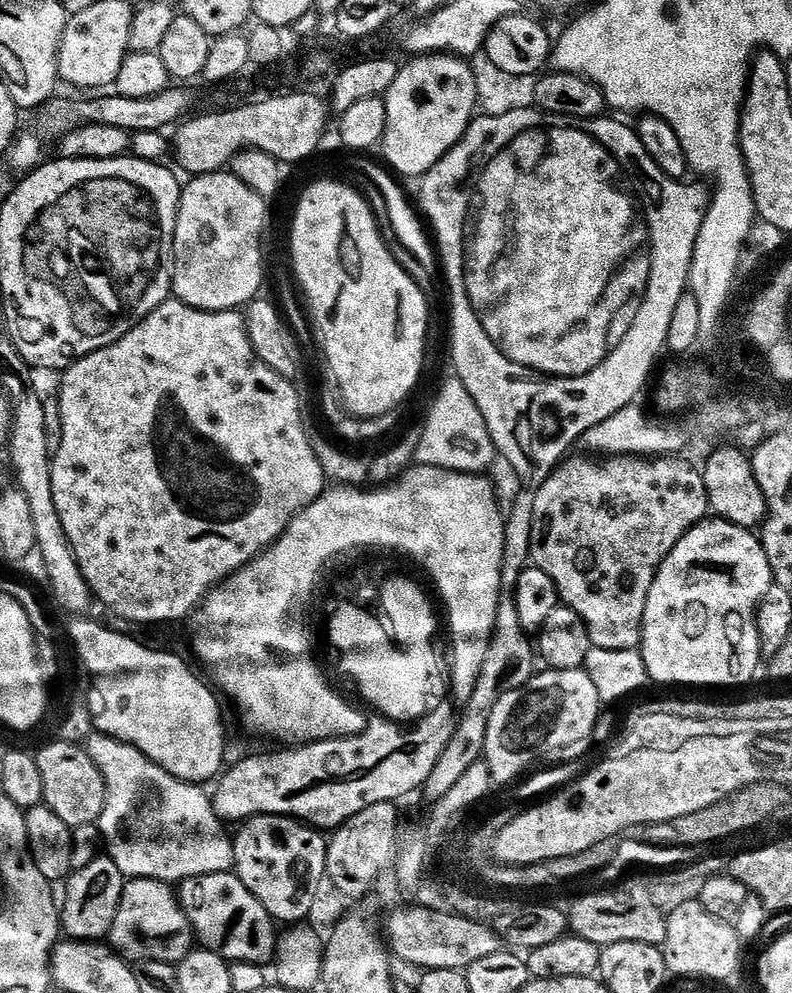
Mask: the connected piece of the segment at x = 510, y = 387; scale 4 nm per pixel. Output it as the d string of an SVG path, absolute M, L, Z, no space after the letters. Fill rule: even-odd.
M607 118L590 120L590 142L602 150L606 150L605 163L611 168L611 176L624 176L627 180L638 180L638 184L630 189L638 201L638 221L646 222L647 240L652 247L652 269L648 279L648 293L644 295L642 306L638 310L638 318L634 318L634 326L626 330L626 338L618 342L618 346L589 372L581 371L580 376L563 376L563 374L541 374L535 367L529 366L520 370L514 366L514 358L503 352L504 348L496 343L492 350L486 344L486 334L482 334L482 326L474 326L478 322L478 314L471 306L462 306L462 292L450 293L452 310L452 364L456 367L455 379L464 383L470 390L470 398L478 402L478 410L482 410L482 418L486 418L486 426L490 430L490 438L494 442L497 453L509 460L518 472L518 478L524 486L539 486L546 482L554 468L573 451L576 440L583 441L588 431L617 414L628 404L637 399L639 392L648 384L648 375L660 355L665 355L670 334L670 318L678 302L689 291L688 275L692 269L694 246L698 242L698 234L702 230L704 215L712 204L711 191L703 183L688 184L668 177L658 168L657 162L643 148L637 133Z

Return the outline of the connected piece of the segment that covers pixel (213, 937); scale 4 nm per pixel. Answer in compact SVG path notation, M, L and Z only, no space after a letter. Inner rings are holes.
M235 871L219 872L209 876L195 876L189 880L181 880L178 884L178 899L188 923L201 949L216 952L229 962L267 965L275 957L278 928L266 906L246 890L246 886L236 877Z

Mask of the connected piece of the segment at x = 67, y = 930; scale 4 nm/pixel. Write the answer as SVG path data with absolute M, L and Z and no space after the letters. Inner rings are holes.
M106 854L90 862L86 870L73 872L63 885L64 896L62 892L62 903L59 905L60 927L63 935L67 939L81 942L103 941L114 926L114 918L118 914L125 883L125 876Z

